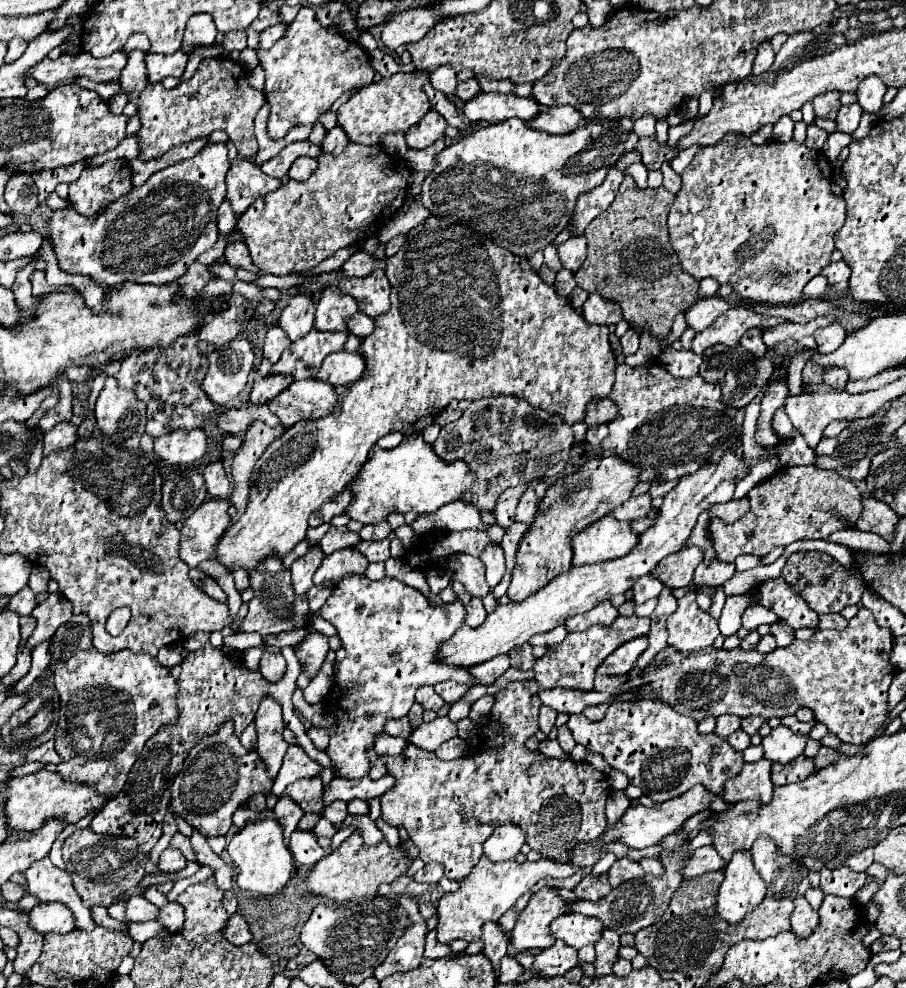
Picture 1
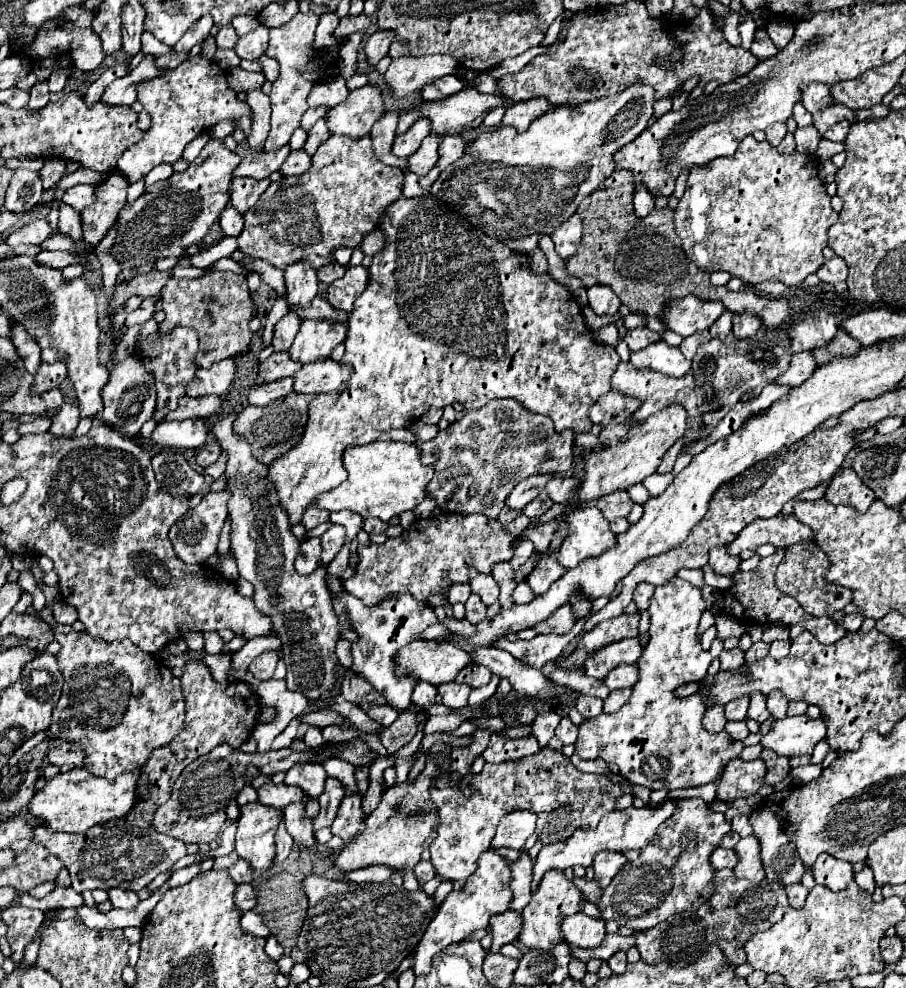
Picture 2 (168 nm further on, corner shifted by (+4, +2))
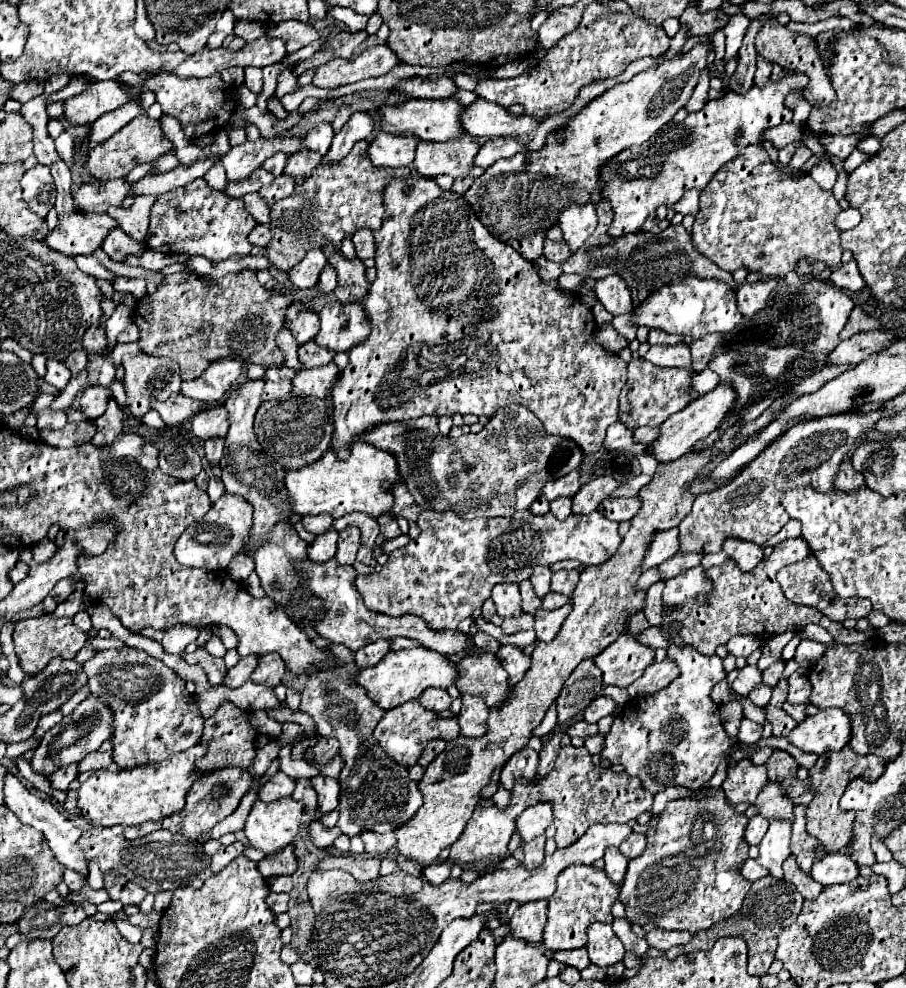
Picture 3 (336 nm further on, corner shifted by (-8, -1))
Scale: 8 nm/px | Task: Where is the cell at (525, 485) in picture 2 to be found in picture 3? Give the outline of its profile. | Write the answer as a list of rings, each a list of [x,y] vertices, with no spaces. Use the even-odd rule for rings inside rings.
[[[571,471],[565,479],[555,479],[549,481],[549,485],[545,485],[541,489],[539,497],[545,497],[547,501],[553,501],[557,497],[573,497],[579,491],[581,483],[579,483],[579,471]]]

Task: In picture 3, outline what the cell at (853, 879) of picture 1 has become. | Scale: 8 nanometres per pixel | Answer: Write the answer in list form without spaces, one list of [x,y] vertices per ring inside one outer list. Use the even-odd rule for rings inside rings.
[[[831,853],[813,865],[811,877],[825,887],[837,883],[851,883],[859,877],[859,867],[849,861],[849,857],[841,853]]]

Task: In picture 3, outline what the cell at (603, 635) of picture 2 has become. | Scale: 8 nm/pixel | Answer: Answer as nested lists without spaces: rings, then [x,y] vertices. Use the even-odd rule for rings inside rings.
[[[647,627],[643,633],[639,633],[639,635],[635,635],[641,643],[645,643],[645,645],[649,645],[649,647],[653,647],[653,649],[657,649],[657,647],[663,647],[665,649],[665,637],[663,637],[663,633],[661,633],[661,629],[659,627]]]

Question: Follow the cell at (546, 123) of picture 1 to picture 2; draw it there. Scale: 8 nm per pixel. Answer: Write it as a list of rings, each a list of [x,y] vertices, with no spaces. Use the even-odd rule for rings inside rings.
[[[531,98],[525,102],[515,102],[507,108],[501,124],[513,126],[517,132],[523,132],[529,128],[529,124],[535,118],[539,118],[547,110],[549,110],[549,102],[545,102],[545,98]]]

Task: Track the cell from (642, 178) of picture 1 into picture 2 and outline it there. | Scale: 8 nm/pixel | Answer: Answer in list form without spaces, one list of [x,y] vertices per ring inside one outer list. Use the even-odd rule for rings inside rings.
[[[639,188],[633,196],[633,212],[637,212],[637,218],[645,218],[649,216],[649,212],[653,212],[655,202],[653,198],[649,198],[651,194],[645,188]]]

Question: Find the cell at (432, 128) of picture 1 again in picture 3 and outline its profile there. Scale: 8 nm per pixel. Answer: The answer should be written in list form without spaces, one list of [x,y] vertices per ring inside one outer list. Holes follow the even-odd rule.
[[[379,133],[371,147],[369,147],[369,159],[377,167],[407,167],[415,159],[419,139],[417,137],[401,137],[391,133]]]

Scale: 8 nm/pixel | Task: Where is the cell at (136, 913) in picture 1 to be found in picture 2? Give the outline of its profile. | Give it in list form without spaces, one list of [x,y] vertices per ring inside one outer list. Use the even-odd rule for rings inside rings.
[[[109,888],[109,900],[113,904],[113,908],[135,908],[139,904],[139,898],[133,890],[125,890],[125,888]]]

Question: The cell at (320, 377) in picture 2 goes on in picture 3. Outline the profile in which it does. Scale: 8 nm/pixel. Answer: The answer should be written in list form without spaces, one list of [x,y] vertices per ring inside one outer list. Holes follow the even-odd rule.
[[[335,363],[323,365],[321,369],[299,371],[293,377],[293,395],[327,399],[339,379],[341,379],[341,371],[337,369]]]

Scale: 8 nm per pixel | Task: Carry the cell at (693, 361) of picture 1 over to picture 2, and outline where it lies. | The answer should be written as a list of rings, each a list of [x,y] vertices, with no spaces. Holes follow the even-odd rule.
[[[665,340],[655,342],[645,350],[631,352],[629,362],[667,376],[683,376],[691,368],[691,360],[687,360],[677,346],[669,346]]]

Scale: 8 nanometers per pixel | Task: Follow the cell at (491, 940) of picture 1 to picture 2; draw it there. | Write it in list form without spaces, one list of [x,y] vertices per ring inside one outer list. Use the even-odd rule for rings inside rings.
[[[511,908],[501,914],[495,914],[489,922],[493,926],[493,946],[489,952],[499,952],[501,946],[517,940],[517,934],[521,932],[521,922],[523,916]]]

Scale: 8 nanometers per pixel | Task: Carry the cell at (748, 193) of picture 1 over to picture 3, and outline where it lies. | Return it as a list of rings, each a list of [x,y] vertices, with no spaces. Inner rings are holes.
[[[751,145],[751,149],[745,149],[737,161],[729,161],[729,165],[713,177],[711,185],[701,191],[701,209],[695,215],[691,235],[697,251],[729,273],[745,267],[749,273],[783,279],[789,271],[797,271],[801,261],[825,263],[827,271],[841,267],[841,231],[835,227],[835,217],[839,213],[841,207],[833,193],[821,189],[809,173],[799,173],[797,177],[787,175],[769,159],[763,145]]]

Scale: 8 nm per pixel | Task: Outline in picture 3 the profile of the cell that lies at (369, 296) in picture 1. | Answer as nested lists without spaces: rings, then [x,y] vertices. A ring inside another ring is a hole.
[[[331,245],[325,247],[325,253],[331,253],[329,263],[337,269],[337,275],[339,275],[339,285],[333,291],[335,297],[341,303],[363,303],[363,299],[371,287],[367,281],[367,275],[365,275],[363,261],[359,261],[359,259],[347,261],[341,253],[335,255]]]

